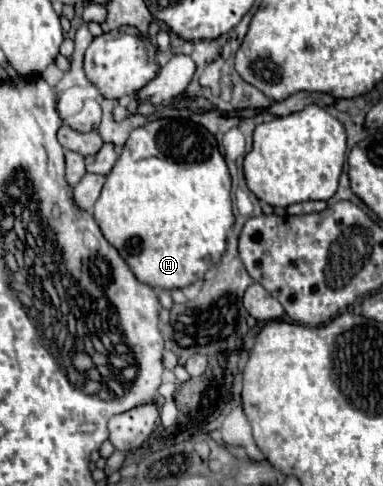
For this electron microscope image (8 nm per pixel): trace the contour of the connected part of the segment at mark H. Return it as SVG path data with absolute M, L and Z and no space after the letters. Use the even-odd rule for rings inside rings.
M160 118L132 130L118 162L106 176L102 194L94 204L94 218L104 238L122 254L136 278L152 288L184 288L204 278L212 256L222 256L226 234L234 224L230 202L230 172L216 138L200 124L182 118Z

